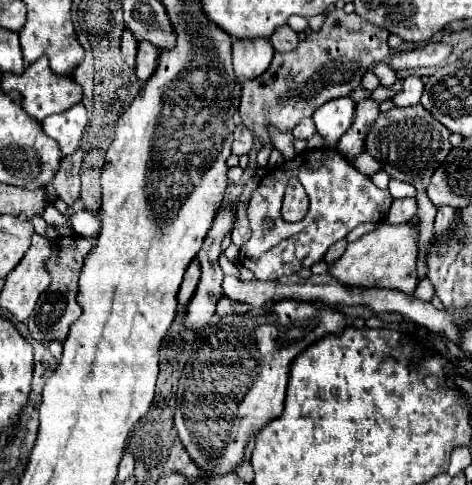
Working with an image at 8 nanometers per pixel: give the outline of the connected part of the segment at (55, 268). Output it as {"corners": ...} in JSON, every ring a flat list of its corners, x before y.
{"corners":[[76,234,56,238,52,240,52,256,44,262,44,268,48,270,52,282,46,290,46,294,38,300,32,316,26,320,26,326,36,340,60,340,64,342,68,336,70,326,78,320,82,308,76,304,76,292,78,292,78,276,84,266,86,254,94,248,92,238,82,238]]}

